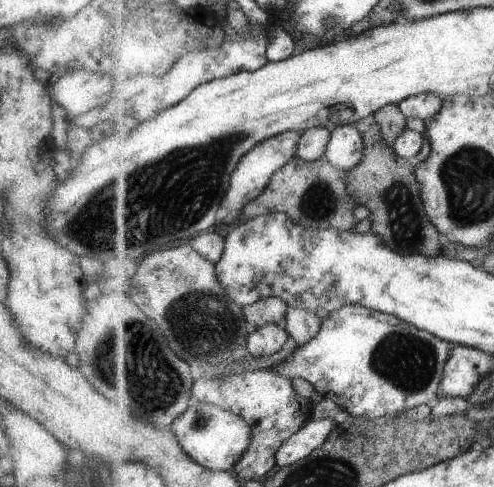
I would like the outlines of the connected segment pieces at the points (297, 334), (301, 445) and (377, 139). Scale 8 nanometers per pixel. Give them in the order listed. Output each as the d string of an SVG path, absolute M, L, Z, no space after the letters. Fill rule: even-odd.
M289 307L288 316L283 321L284 329L290 334L300 346L305 346L312 338L315 338L322 329L322 322L319 316L305 309Z
M329 419L309 420L276 452L277 467L286 467L308 457L331 436L336 424Z
M377 121L371 123L362 135L366 154L355 168L348 171L348 185L360 204L370 208L372 232L385 238L397 252L421 253L428 257L440 255L445 240L425 210L416 168L385 142Z

